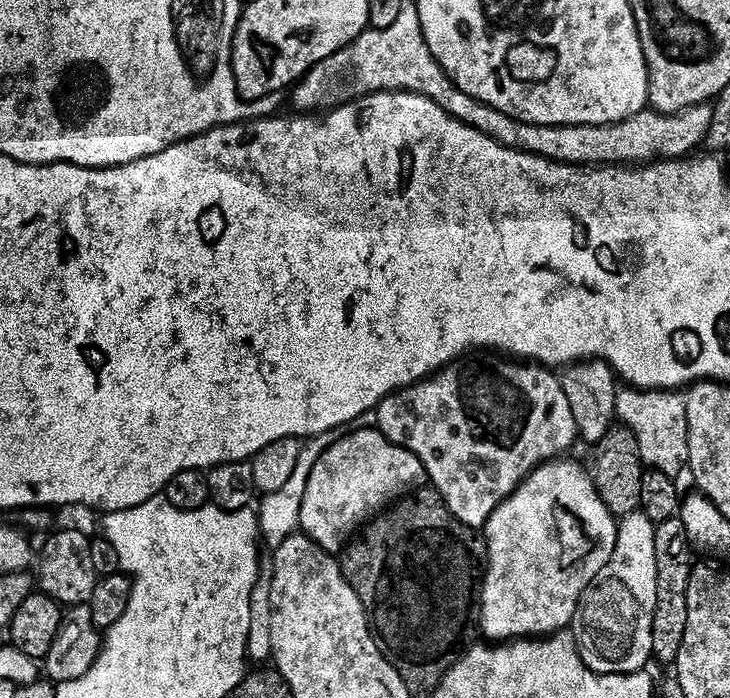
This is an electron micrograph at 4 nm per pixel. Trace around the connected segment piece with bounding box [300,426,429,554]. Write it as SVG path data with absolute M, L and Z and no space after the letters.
M369 426L361 432L352 432L349 436L341 435L336 444L330 446L330 450L322 454L322 458L318 458L310 474L310 482L306 482L306 498L302 502L300 515L303 535L309 536L322 550L333 554L343 553L344 545L353 539L369 520L385 511L397 497L403 498L428 483L428 471L426 466L422 466L416 453L390 442L375 427Z

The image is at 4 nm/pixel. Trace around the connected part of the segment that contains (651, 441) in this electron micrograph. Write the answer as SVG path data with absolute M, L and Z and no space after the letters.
M622 388L616 393L616 415L623 427L628 427L638 438L639 453L642 454L645 465L652 470L660 471L672 479L685 473L689 460L689 427L686 426L687 395L673 389L630 389Z

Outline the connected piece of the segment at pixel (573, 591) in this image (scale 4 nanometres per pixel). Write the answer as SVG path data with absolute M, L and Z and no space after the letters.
M557 458L541 464L538 469L540 480L525 479L507 500L496 507L482 529L486 541L486 573L478 602L478 624L488 639L485 641L543 638L553 632L565 631L568 623L577 619L584 591L614 554L617 517L597 494L589 469L568 459L572 458Z

